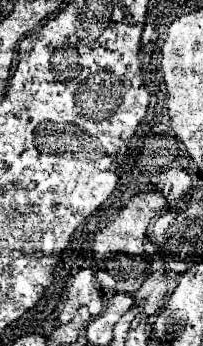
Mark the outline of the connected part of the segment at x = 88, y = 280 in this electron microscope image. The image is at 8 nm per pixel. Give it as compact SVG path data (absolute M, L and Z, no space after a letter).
M81 269L73 281L69 283L67 287L69 291L69 299L67 299L67 305L65 309L61 311L59 319L63 317L61 323L69 321L69 317L79 309L79 307L87 307L91 311L91 315L99 315L101 313L101 295L99 295L99 289L97 289L97 283L95 283L95 275L91 269Z

